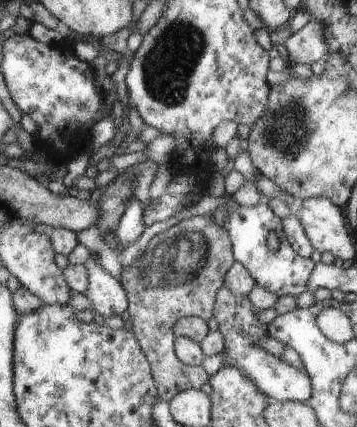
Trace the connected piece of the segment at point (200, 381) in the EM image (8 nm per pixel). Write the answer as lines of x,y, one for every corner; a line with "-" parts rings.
205,215
184,219
154,236
146,252
123,268
119,282
128,298
125,317
132,320
131,332
150,362
157,399
170,402
182,391
201,389
209,383
203,369
183,364
176,356
173,327
183,317
196,316
206,322
213,317
216,294
234,262
228,232

